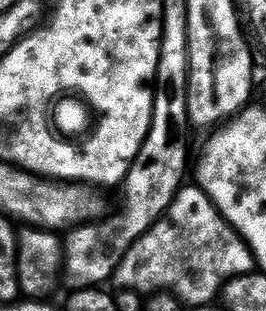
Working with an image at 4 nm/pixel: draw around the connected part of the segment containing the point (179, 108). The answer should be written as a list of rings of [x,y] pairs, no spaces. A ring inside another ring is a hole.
[[[172,18],[165,19],[164,22],[164,37],[162,38],[162,54],[160,55],[160,70],[156,75],[156,102],[154,104],[154,110],[152,111],[152,125],[150,130],[146,134],[146,142],[142,142],[142,150],[136,155],[136,161],[132,163],[132,168],[128,172],[128,177],[122,182],[122,189],[124,188],[124,205],[121,206],[120,212],[113,214],[109,220],[100,220],[97,224],[93,222],[85,222],[77,227],[73,227],[71,231],[67,233],[67,238],[63,241],[63,269],[62,269],[62,280],[63,283],[69,284],[69,289],[72,292],[78,290],[86,290],[87,288],[98,288],[108,283],[115,277],[118,266],[122,262],[122,258],[129,250],[142,239],[143,236],[148,235],[149,230],[153,228],[157,222],[164,219],[168,207],[174,202],[174,198],[180,193],[180,189],[185,187],[186,180],[184,175],[188,172],[188,128],[190,129],[190,121],[188,118],[188,22],[187,19],[180,18],[180,20],[172,20]]]

